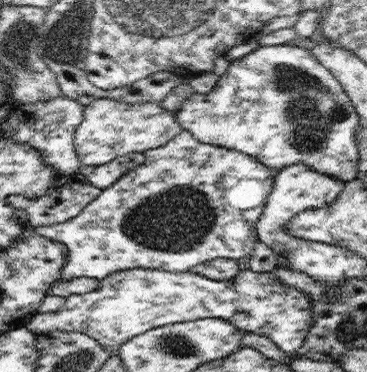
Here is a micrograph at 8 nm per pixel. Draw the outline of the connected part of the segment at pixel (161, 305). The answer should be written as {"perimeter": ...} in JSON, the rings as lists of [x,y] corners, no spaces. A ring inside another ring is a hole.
{"perimeter":[[[136,267],[116,271],[100,280],[95,291],[79,295],[71,294],[66,297],[63,307],[49,313],[37,313],[27,323],[26,328],[34,334],[48,331],[75,331],[96,339],[107,351],[115,351],[132,337],[145,333],[162,325],[195,321],[203,318],[225,319],[246,332],[258,333],[271,338],[286,354],[294,356],[296,351],[305,343],[310,327],[314,324],[312,303],[305,292],[294,287],[287,287],[279,281],[276,273],[257,273],[250,269],[239,270],[239,273],[228,280],[209,279],[194,271],[170,272],[160,269]]]}

